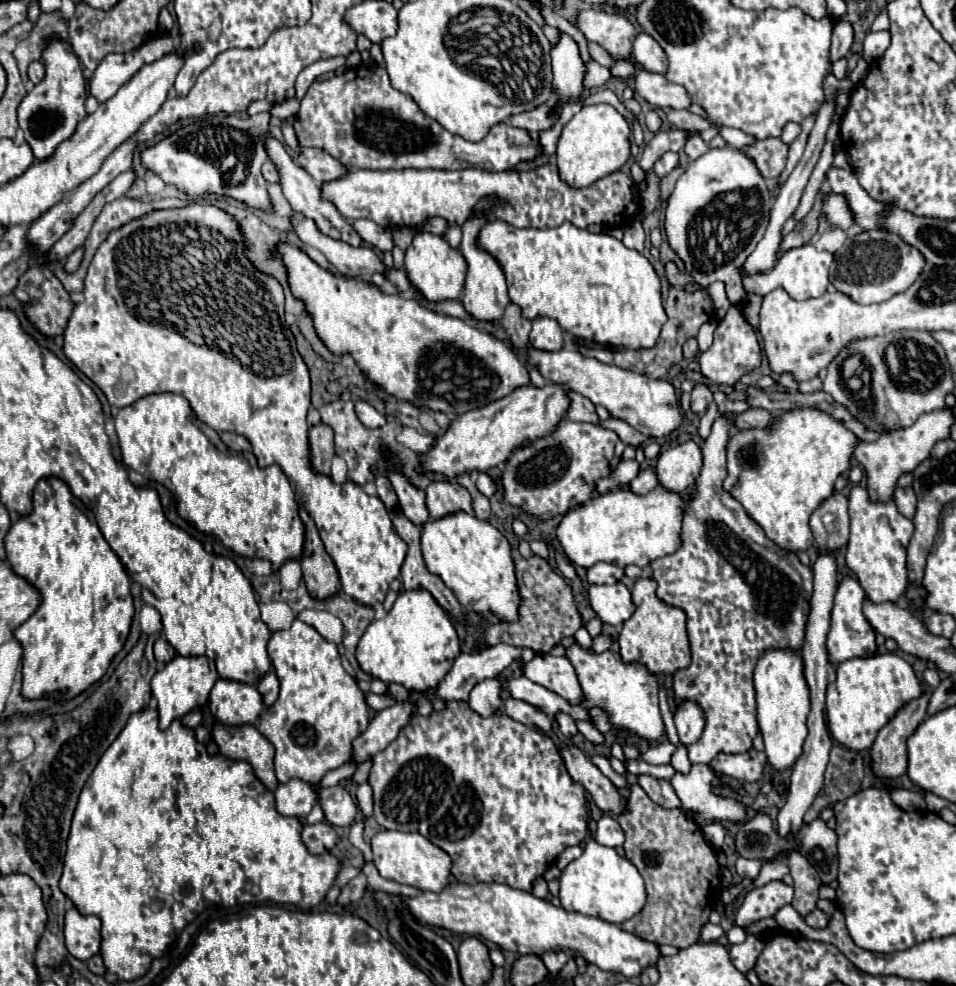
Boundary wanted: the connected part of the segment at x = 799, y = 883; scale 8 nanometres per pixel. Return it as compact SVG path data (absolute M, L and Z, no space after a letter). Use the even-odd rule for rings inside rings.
M794 851L788 855L786 865L790 869L790 875L794 879L794 901L792 907L804 917L816 907L818 901L818 889L822 885L818 873L810 865L810 861L800 853Z

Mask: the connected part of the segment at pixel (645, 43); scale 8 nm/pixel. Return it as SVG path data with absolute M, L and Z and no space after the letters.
M640 33L634 37L634 45L632 45L632 57L636 63L642 65L644 71L650 73L660 73L664 75L668 71L668 59L666 53L662 51L662 47L646 33Z

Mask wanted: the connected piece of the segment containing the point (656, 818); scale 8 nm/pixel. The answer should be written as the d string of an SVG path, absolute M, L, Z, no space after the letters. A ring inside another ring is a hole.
M640 785L628 787L630 795L626 799L624 811L614 815L614 819L620 823L626 841L624 841L624 857L634 863L638 873L642 875L646 883L646 905L644 909L630 919L630 933L638 935L640 939L646 939L656 945L674 945L678 949L688 947L692 943L698 943L698 933L704 923L708 923L708 915L716 905L718 893L720 893L720 865L716 861L716 851L706 843L702 829L686 815L682 809L664 809L658 807Z

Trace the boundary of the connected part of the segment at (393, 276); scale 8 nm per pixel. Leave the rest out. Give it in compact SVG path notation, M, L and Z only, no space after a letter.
M400 269L400 271L390 271L390 275L388 275L388 279L390 279L390 283L398 289L398 291L404 291L404 289L412 289L412 285L410 285L410 281L408 281L408 277L406 277L406 271L404 269Z

